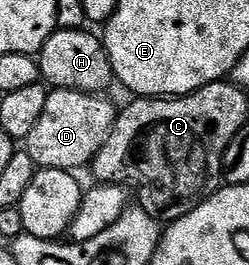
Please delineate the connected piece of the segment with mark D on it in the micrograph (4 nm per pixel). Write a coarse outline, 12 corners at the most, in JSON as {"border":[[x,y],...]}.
{"border":[[52,89],[25,139],[44,170],[79,172],[117,117],[99,94]]}

